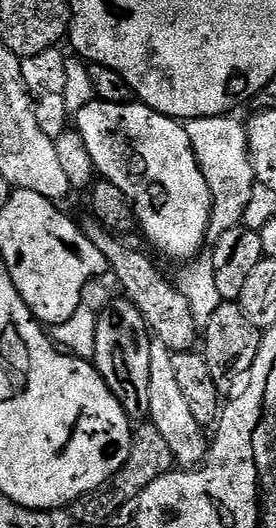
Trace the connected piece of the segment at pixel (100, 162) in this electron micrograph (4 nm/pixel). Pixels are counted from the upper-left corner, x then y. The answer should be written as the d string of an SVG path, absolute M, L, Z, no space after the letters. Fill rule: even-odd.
M94 100L88 102L75 116L75 129L81 134L87 146L87 150L91 154L91 160L94 162L96 173L100 175L104 181L115 184L115 188L119 188L119 192L123 192L123 196L127 196L127 200L132 202L133 211L137 217L137 225L140 233L145 233L146 240L149 241L163 257L174 258L175 261L181 262L180 264L185 264L190 260L196 259L198 255L202 253L201 245L207 242L209 238L209 221L211 220L211 212L213 211L213 201L211 200L211 188L207 188L207 180L203 180L203 172L199 168L197 157L191 148L191 140L187 136L184 125L182 125L178 119L163 116L159 112L152 110L150 106L144 105L137 100L130 102L128 106Z

